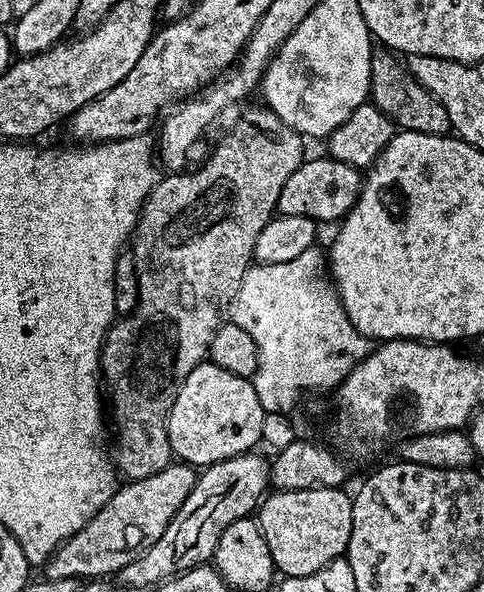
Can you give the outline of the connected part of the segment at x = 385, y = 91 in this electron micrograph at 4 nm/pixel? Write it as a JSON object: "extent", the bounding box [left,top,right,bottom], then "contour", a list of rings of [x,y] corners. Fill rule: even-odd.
{"extent":[369,50,452,135],"contour":[[[386,50],[375,51],[372,55],[369,95],[373,105],[379,107],[381,112],[403,130],[420,131],[423,134],[430,135],[449,135],[452,125],[450,124],[450,116],[446,113],[446,108],[443,108],[441,101],[434,97],[424,85],[418,84],[416,78],[409,73],[407,67],[401,61],[399,63],[395,58],[397,57],[393,53]]]}

